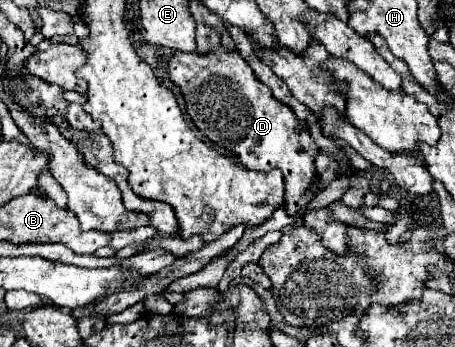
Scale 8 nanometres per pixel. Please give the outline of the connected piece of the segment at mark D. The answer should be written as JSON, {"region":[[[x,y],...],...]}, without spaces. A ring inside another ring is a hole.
{"region":[[[222,46],[210,54],[176,52],[170,58],[168,74],[182,90],[192,122],[208,140],[238,154],[242,166],[248,170],[282,170],[288,214],[296,214],[312,200],[304,190],[314,182],[314,156],[318,154],[318,146],[310,138],[306,122],[298,120],[286,104],[272,96],[270,88],[256,78],[238,52],[228,52]]]}

